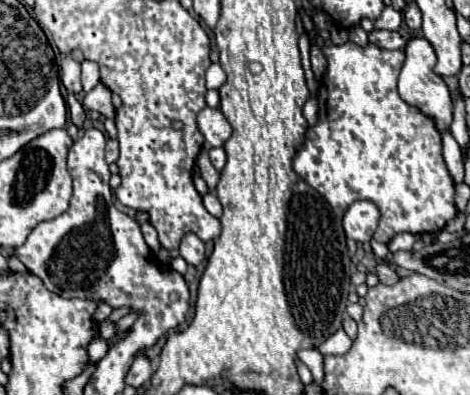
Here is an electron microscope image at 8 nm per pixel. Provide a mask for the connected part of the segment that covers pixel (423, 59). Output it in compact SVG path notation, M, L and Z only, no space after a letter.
M411 37L405 45L405 63L399 75L399 95L403 97L403 101L419 107L425 115L429 115L435 121L437 129L443 131L451 125L453 105L451 105L451 95L445 81L433 73L435 63L437 63L437 57L431 43L425 37Z

